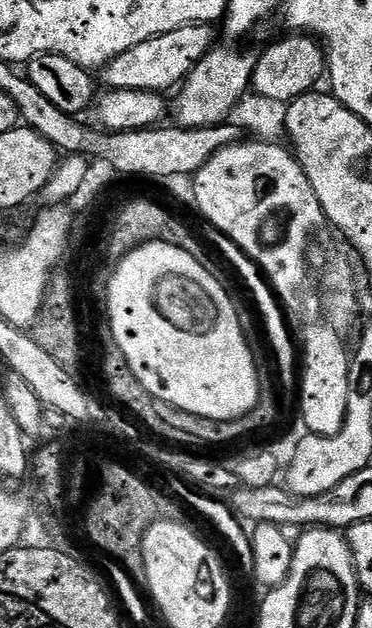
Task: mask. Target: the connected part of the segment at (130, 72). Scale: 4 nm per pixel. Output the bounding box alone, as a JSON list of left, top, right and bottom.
[105,25,215,93]

